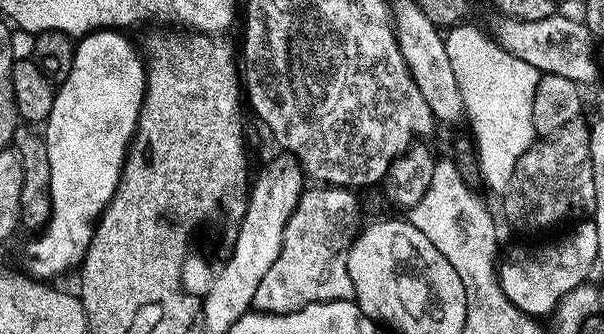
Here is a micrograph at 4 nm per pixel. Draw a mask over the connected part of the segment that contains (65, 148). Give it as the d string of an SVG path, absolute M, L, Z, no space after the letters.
M105 29L78 38L71 70L55 89L53 111L45 122L51 218L23 249L22 272L26 276L47 283L50 277L82 266L96 224L119 186L146 90L144 58L131 46L127 35Z

